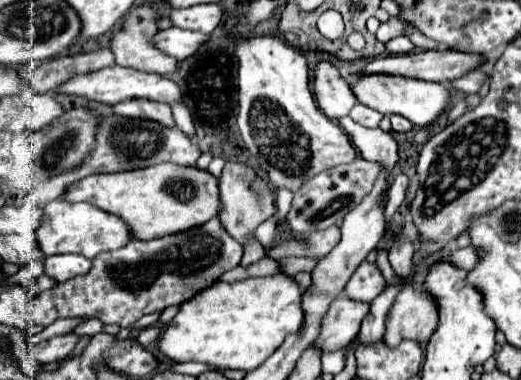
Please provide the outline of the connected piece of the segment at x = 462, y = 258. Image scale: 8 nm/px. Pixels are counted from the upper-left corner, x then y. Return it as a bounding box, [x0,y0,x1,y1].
[450,245,478,269]

